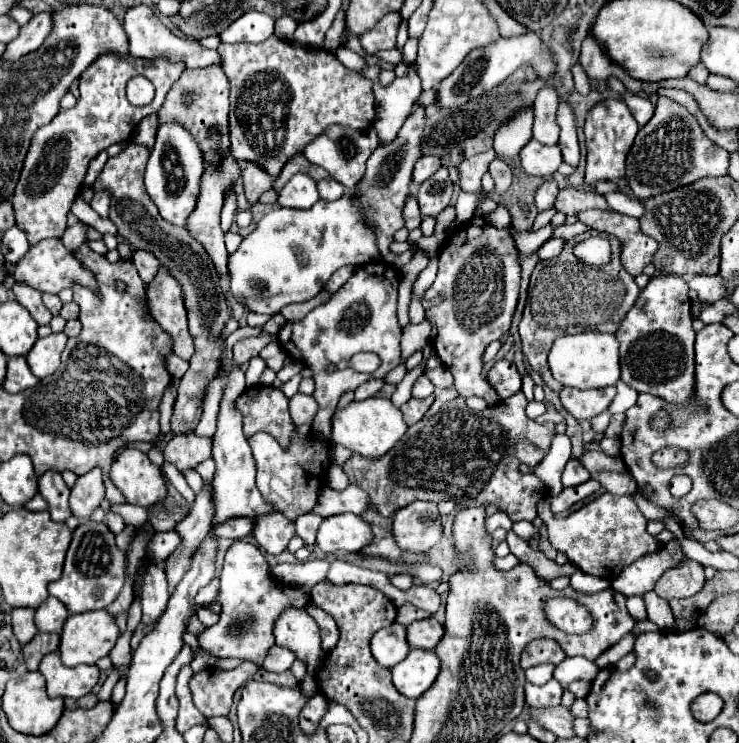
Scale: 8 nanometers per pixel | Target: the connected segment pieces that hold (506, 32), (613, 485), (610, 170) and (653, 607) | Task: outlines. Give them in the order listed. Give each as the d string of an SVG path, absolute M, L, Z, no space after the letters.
M489 1L489 9L493 11L493 15L495 15L495 19L497 19L499 27L501 27L501 35L503 35L503 37L523 35L523 33L529 31L527 27L521 27L517 21L513 21L511 15L507 15L507 13L505 13L505 11L495 3L495 1Z
M601 471L595 477L605 487L605 491L611 493L611 495L633 495L637 491L637 483L627 471L625 473Z
M605 99L589 111L585 121L585 141L587 141L585 183L587 185L595 185L597 181L617 181L625 177L625 159L637 131L639 131L639 125L633 113L619 99Z
M654 591L645 593L647 619L655 623L660 630L671 630L675 625L675 619L667 601L661 599Z

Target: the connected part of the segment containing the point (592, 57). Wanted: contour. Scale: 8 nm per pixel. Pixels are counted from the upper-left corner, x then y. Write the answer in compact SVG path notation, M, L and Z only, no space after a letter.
M589 31L589 35L585 37L583 49L581 49L581 59L579 63L583 65L585 73L593 79L609 79L611 75L615 75L619 81L625 83L625 87L633 93L641 93L641 85L643 81L635 81L633 77L629 77L621 67L613 67L611 59L607 57L607 53L603 51L603 47L599 45L599 41L595 39L595 35Z

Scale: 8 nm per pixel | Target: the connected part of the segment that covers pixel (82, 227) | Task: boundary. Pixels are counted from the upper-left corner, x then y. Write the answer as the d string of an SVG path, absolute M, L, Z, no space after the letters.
M77 221L75 225L67 227L67 231L65 231L65 235L61 237L61 241L63 241L63 245L65 245L69 251L77 251L77 247L81 247L81 243L87 241L87 225L81 223L81 221Z

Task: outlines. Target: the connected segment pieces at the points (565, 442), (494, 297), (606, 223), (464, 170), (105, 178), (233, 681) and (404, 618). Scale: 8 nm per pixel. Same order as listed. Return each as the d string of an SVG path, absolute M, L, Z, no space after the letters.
M557 433L551 441L551 449L547 451L545 459L535 467L535 475L549 487L549 495L557 495L559 491L563 491L561 473L569 459L571 459L571 441L567 435Z
M473 217L469 223L465 223L463 227L459 227L447 241L445 247L439 253L439 273L435 283L425 291L425 299L433 299L437 293L445 295L445 301L437 307L429 307L427 319L433 325L433 333L431 333L431 347L435 349L437 357L441 359L441 363L453 373L455 377L455 389L459 391L461 397L483 397L487 401L487 405L497 405L499 403L499 395L497 391L489 385L489 381L485 379L485 375L481 375L483 371L483 353L485 347L491 341L501 339L509 327L511 327L511 319L517 307L517 297L519 297L519 251L515 247L515 241L507 229L495 229L493 225L485 223L479 217Z
M597 209L581 211L577 217L587 227L611 233L621 239L623 243L621 263L633 277L643 273L643 267L651 263L653 255L659 249L659 243L653 237L647 237L641 233L639 219L633 219L615 211L597 211Z
M489 149L489 151L485 151L485 153L479 153L479 155L475 155L475 157L465 159L465 161L459 165L461 189L479 195L479 201L476 207L486 198L482 193L481 179L483 175L487 173L489 163L491 163L495 157L497 157L497 153L495 153L493 149Z
M129 143L125 151L121 151L115 157L109 157L105 163L105 169L93 183L93 191L109 191L111 193L111 207L109 207L109 219L115 223L119 235L131 241L135 249L147 249L151 251L161 263L165 263L173 277L181 283L185 291L185 305L187 305L187 315L189 315L189 331L195 339L195 353L189 361L189 371L183 375L179 383L179 395L175 401L173 409L173 419L171 419L171 431L175 435L193 431L195 425L201 419L201 405L203 405L203 389L207 387L209 381L215 379L219 371L219 357L223 353L223 341L219 341L219 333L229 321L229 307L225 303L225 297L219 289L219 277L209 261L209 255L205 249L189 239L191 235L187 233L185 227L177 227L161 219L155 203L149 199L145 187L143 187L143 173L147 159L151 155L151 149L139 143Z
M243 661L239 667L231 669L231 671L225 671L225 669L205 669L205 671L199 671L191 677L191 691L193 691L193 703L195 707L205 715L205 717L217 717L217 715L229 715L229 709L231 709L231 703L233 703L233 695L235 691L247 683L255 671L259 667L255 663L249 663L249 661Z
M406 603L398 608L396 621L404 626L408 626L413 621L429 618L430 616L429 612L417 609L417 607Z

